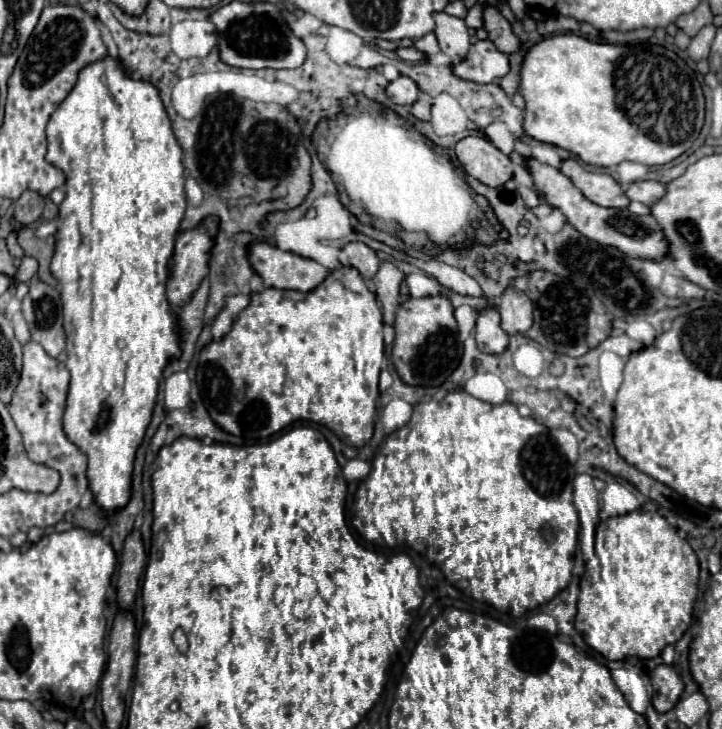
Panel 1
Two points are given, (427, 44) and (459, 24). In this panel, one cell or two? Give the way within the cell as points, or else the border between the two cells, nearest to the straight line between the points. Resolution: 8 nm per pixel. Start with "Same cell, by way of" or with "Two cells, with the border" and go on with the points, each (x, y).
Two cells, with the border (433, 32), (435, 34), (435, 37), (437, 38), (440, 50)

